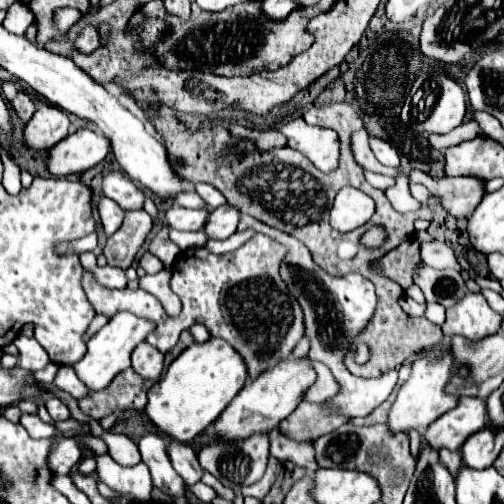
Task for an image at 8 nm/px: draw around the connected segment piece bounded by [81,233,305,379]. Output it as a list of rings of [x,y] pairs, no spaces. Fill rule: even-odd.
[[[257,233],[241,249],[215,255],[205,247],[181,251],[173,263],[171,289],[179,295],[183,309],[177,317],[167,315],[163,305],[149,295],[145,289],[107,289],[97,283],[95,275],[85,271],[81,277],[81,287],[87,293],[89,303],[97,313],[113,317],[115,311],[131,311],[139,317],[153,319],[157,329],[147,337],[147,343],[167,353],[175,347],[179,333],[189,329],[193,323],[205,323],[211,337],[221,337],[231,343],[245,359],[249,377],[257,377],[261,371],[273,367],[283,357],[289,357],[297,341],[305,335],[303,309],[297,299],[289,293],[287,283],[281,279],[281,263],[287,249],[267,235]]]

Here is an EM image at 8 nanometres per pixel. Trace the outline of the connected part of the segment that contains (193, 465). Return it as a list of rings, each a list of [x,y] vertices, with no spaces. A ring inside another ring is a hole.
[[[171,441],[167,447],[167,455],[173,463],[173,469],[183,477],[183,481],[187,485],[193,485],[201,479],[203,469],[197,461],[197,453],[189,445],[179,443],[179,441]]]

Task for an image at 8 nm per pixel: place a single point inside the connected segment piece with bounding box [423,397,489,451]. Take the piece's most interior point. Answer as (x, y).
(450, 430)

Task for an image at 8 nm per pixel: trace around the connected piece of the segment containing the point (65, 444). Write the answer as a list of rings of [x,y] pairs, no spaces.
[[[53,437],[53,459],[49,459],[49,467],[53,467],[55,475],[69,475],[69,471],[81,461],[83,451],[77,439],[65,439],[65,437]]]

